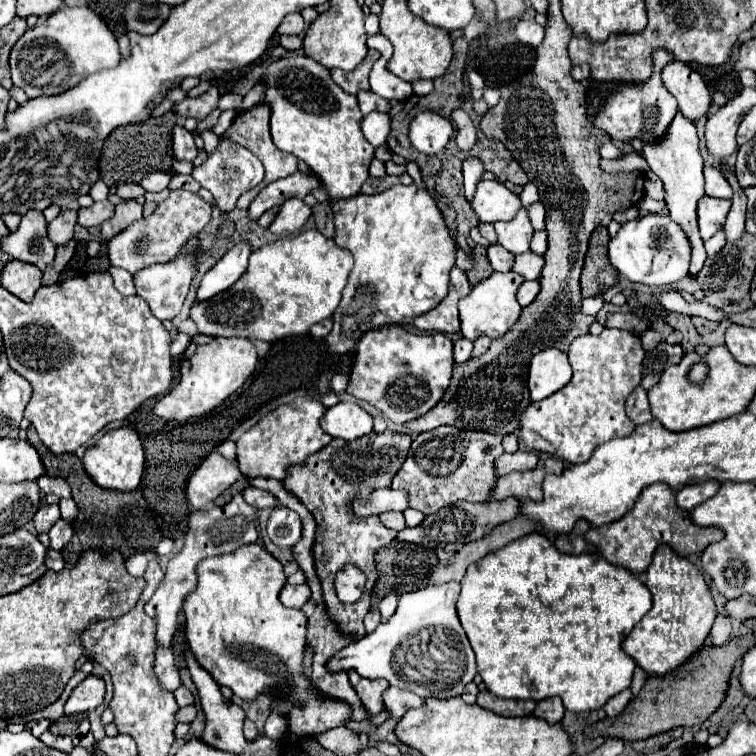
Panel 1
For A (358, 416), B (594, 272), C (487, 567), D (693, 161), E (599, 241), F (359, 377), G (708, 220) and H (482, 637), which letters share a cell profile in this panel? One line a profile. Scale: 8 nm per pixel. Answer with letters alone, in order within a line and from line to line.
A
B E
C H
D
F
G

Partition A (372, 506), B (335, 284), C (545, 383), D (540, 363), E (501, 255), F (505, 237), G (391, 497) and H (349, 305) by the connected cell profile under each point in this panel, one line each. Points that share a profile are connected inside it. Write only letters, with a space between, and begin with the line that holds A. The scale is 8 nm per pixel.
A G
B
C D
E
F
H

